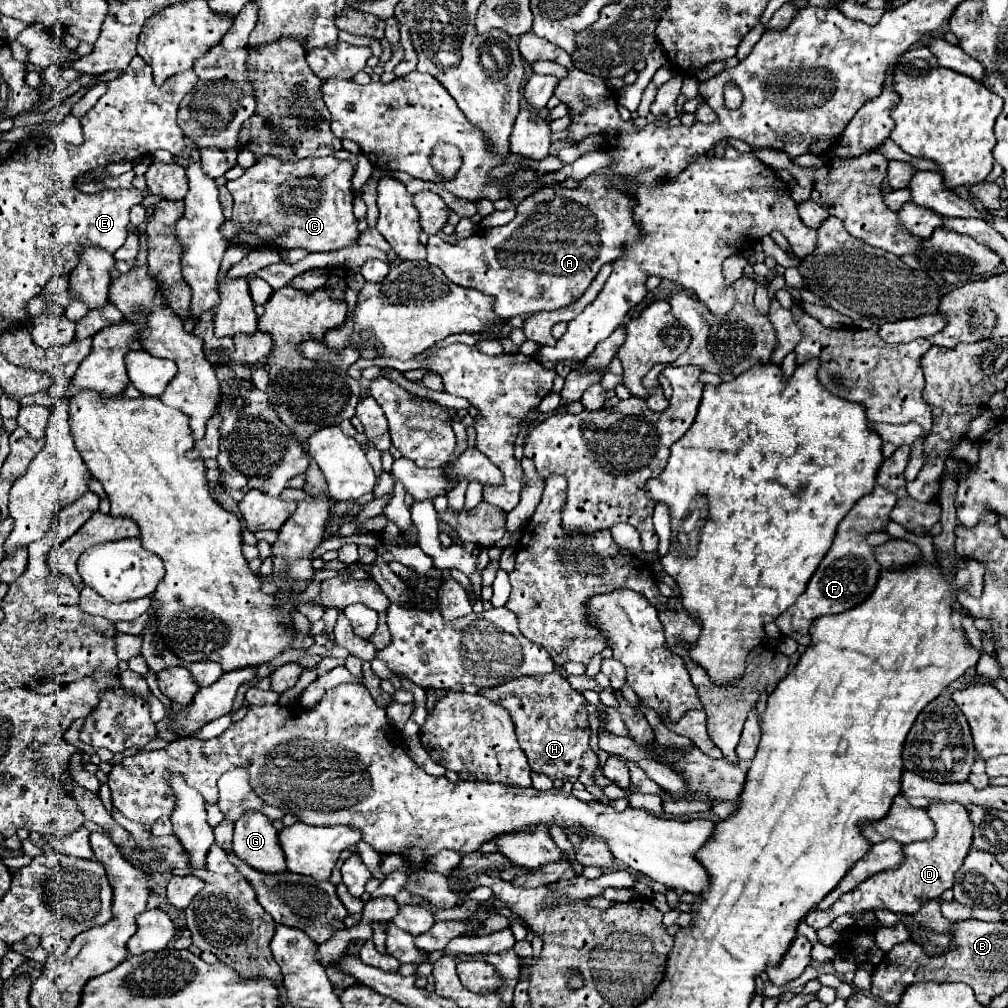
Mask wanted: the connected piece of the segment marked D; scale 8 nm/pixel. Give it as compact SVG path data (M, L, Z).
M934 804L928 808L928 816L936 824L936 836L928 842L912 842L904 846L906 860L900 870L888 870L882 874L870 876L858 888L844 894L830 910L812 910L804 922L814 930L830 926L838 916L854 916L870 910L890 910L890 912L908 912L914 914L928 900L940 898L940 894L954 886L954 874L964 864L964 858L972 844L972 822L968 810L962 804Z

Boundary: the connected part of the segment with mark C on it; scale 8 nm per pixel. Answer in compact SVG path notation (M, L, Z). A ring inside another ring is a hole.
M334 156L324 158L304 158L298 162L282 162L278 158L260 158L254 166L244 170L236 180L230 180L226 188L234 198L234 212L228 222L222 226L222 236L232 244L242 244L250 248L270 246L276 250L304 248L308 252L332 252L354 244L360 236L358 222L352 214L352 166L348 160L338 160Z

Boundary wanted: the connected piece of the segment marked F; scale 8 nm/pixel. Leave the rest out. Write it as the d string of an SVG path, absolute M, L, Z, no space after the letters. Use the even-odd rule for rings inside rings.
M874 486L874 490L866 496L862 496L854 508L848 512L848 516L838 524L836 538L832 542L832 548L820 562L818 570L808 582L806 592L786 610L778 616L776 626L782 630L784 636L796 640L802 646L810 644L810 624L818 616L826 614L840 614L846 612L860 602L864 602L876 588L876 582L880 578L880 566L874 556L874 548L866 542L866 536L870 532L886 532L886 526L890 522L890 512L896 506L896 498L892 492L884 490L882 486Z

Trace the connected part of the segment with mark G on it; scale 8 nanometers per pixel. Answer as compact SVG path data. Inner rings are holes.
M250 812L234 824L232 850L244 864L258 872L280 874L288 870L278 832L264 814Z

